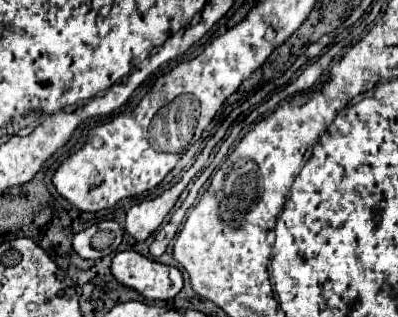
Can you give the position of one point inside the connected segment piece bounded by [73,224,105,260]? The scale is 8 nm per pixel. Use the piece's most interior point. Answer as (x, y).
(82, 242)

